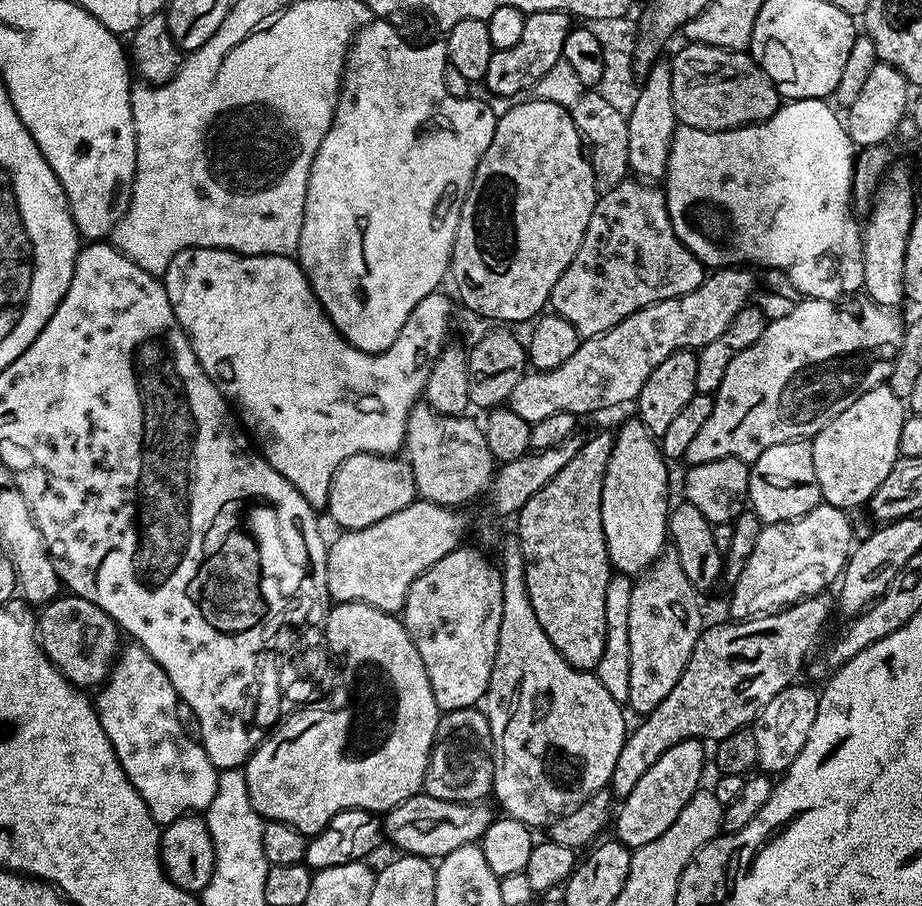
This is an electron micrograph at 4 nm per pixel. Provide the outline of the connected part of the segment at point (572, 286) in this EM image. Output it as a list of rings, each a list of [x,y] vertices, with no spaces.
[[[629,178],[597,199],[582,246],[578,246],[578,254],[574,254],[562,278],[554,282],[550,308],[555,315],[566,318],[581,338],[600,336],[618,326],[618,322],[630,318],[630,314],[654,302],[679,298],[690,294],[690,290],[698,290],[705,275],[706,265],[680,241],[678,234],[674,234],[663,187]]]

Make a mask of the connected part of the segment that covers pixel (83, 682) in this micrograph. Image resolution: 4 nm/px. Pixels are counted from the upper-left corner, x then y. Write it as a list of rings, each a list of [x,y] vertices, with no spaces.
[[[61,594],[39,609],[36,635],[48,661],[81,690],[95,689],[107,681],[122,647],[122,633],[116,623],[94,602],[71,594]]]

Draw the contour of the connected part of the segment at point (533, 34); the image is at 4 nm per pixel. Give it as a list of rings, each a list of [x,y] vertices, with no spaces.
[[[530,12],[525,15],[526,26],[522,29],[522,39],[513,48],[493,51],[490,70],[483,83],[496,96],[519,97],[523,88],[532,90],[536,83],[562,60],[564,43],[574,24],[567,12]]]

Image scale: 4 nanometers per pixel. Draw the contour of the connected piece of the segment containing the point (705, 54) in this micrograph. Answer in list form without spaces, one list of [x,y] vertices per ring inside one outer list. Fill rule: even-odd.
[[[691,42],[683,46],[685,48],[670,60],[674,86],[674,114],[683,127],[707,132],[729,132],[735,128],[744,128],[747,124],[769,120],[780,108],[782,97],[776,84],[753,57],[752,60],[748,57],[747,51],[729,52],[727,48]]]

